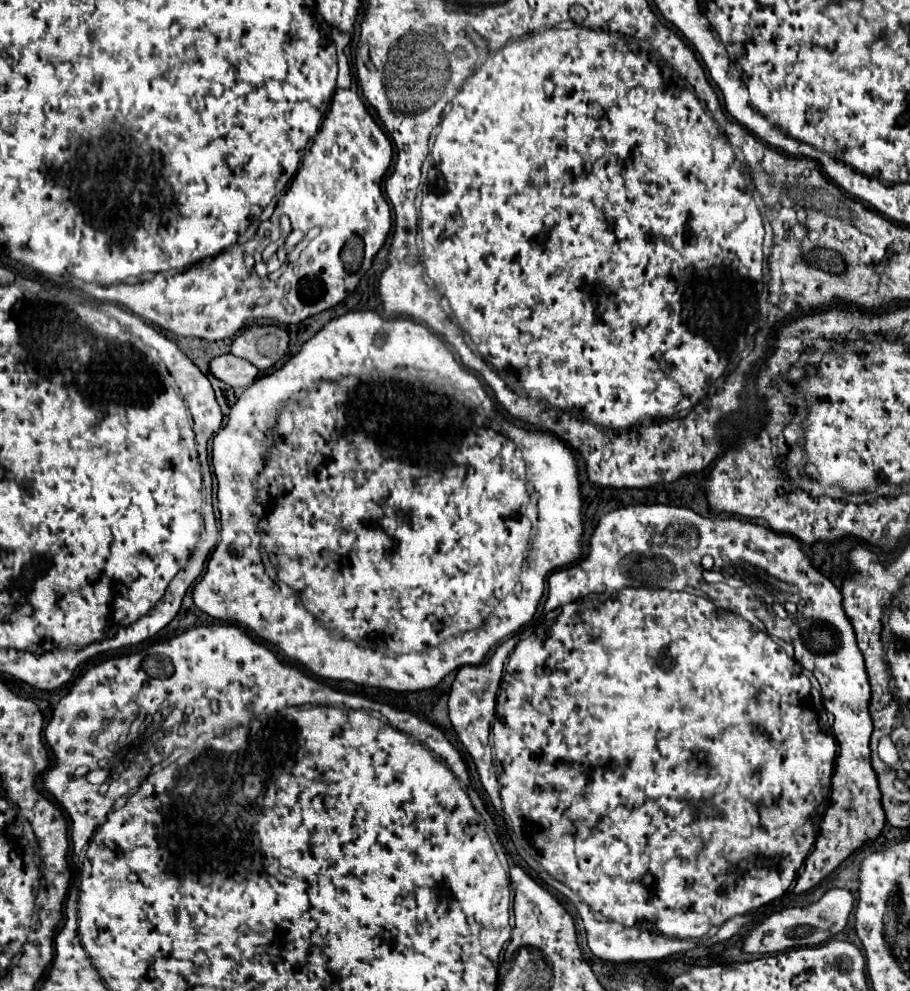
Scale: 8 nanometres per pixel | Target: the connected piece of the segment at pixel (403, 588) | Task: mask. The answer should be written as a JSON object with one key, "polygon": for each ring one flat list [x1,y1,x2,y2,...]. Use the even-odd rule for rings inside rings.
{"polygon":[[350,311,350,313,346,313,346,315,342,315,342,317,336,317,336,319,332,319,332,321,330,321,330,323,326,323,326,325,324,325,324,327,322,327,322,331,318,331,318,333,316,333,316,335,314,335,314,337,312,337,312,339,310,339,310,341,306,341,306,343,304,343,304,345,302,345,302,349,300,349,300,351,298,351,298,353,296,353,296,355,294,355,294,357,292,357,292,359,290,359,290,361,288,361,288,363,286,363,286,365,284,365,284,367,280,367,280,369,278,369,278,371,274,371,274,373,270,373,270,375,264,375,264,377,260,377,260,379,256,379,256,381,254,381,254,383,252,383,252,385,250,385,250,387,248,387,248,389,246,389,246,391,244,391,244,393,242,393,242,395,240,395,240,399,238,399,238,401,236,401,236,405,234,405,234,407,232,407,232,411,230,411,230,415,228,415,228,423,226,423,226,425,224,425,224,427,222,427,222,431,218,431,218,433,216,433,216,435,214,435,214,439,212,439,212,465,214,465,214,473,216,473,216,479,218,479,218,509,220,509,220,525,222,525,222,527,220,527,220,545,218,545,218,547,216,547,216,549,214,549,214,553,212,553,212,555,210,555,210,559,208,559,208,565,206,565,206,573,204,573,204,575,202,575,202,577,200,577,200,581,198,581,198,583,196,583,196,585,194,585,194,593,192,593,192,597,194,597,194,605,196,605,196,607,198,607,198,609,200,609,200,611,204,611,204,613,206,613,206,615,210,615,210,617,214,617,214,619,220,619,220,621,232,621,232,623,234,623,234,621,236,621,236,623,240,623,240,625,246,625,246,627,250,627,250,629,252,629,252,631,254,631,254,633,256,633,256,635,258,635,258,637,262,637,262,639,266,639,266,641,270,641,270,643,274,643,274,645,278,645,278,647,280,647,280,649,282,649,282,651,284,651,284,653,286,653,286,655,288,655,288,657,290,657,290,659,294,659,294,661,300,661,300,663,302,663,302,665,304,665,304,667,306,667,306,669,308,669,308,671,312,671,312,673,314,673,314,675,318,675,318,677,324,677,324,679,346,679,346,681,354,681,354,683,368,683,368,685,372,685,372,687,386,687,386,689,392,689,392,691,418,691,418,689,428,689,428,687,434,687,434,685,438,685,438,683,440,683,440,681,442,681,442,677,444,677,444,675,448,675,448,673,450,673,450,671,454,671,454,669,458,669,458,667,462,667,462,665,478,665,478,663,482,663,482,661,484,661,484,657,486,657,486,655,488,655,488,651,490,651,490,649,492,649,492,647,494,647,494,645,496,645,496,643,498,643,498,641,502,641,502,637,508,637,508,635,512,635,512,633,516,633,516,631,518,631,518,629,520,629,520,627,522,627,522,625,524,625,524,623,528,623,528,621,530,621,530,619,532,619,532,617,534,617,534,613,536,613,536,607,538,607,538,603,540,603,540,599,542,599,542,591,544,591,544,579,546,579,546,575,548,575,548,573,550,573,550,571,554,571,554,569,560,569,560,567,566,567,566,565,568,565,568,563,572,563,572,561,576,561,576,559,578,559,578,557,580,557,580,553,582,553,582,551,580,551,580,537,582,537,582,517,580,517,580,507,582,507,582,501,580,501,580,489,578,489,578,467,576,467,576,459,574,459,574,455,572,455,572,451,570,451,570,449,568,449,568,445,564,445,564,441,560,441,560,439,558,439,558,437,554,437,554,435,550,435,550,433,544,433,544,431,526,431,526,429,522,429,522,427,516,427,516,425,506,425,506,423,510,423,510,421,508,421,508,419,506,419,506,417,504,417,504,413,502,413,502,411,498,411,498,409,496,409,496,407,494,407,494,405,492,405,492,401,490,401,490,399,488,399,488,397,484,397,484,393,482,393,482,395,476,395,476,389,472,389,472,381,480,381,480,379,478,379,478,377,474,377,474,375,472,375,472,373,468,373,468,371,466,371,466,369,464,369,464,367,462,367,462,365,460,365,460,363,458,363,458,361,456,361,456,359,454,359,454,353,452,353,452,351,450,351,450,349,446,349,446,345,444,345,444,343,442,343,442,341,440,341,440,337,438,337,438,335,434,335,434,333,432,333,432,331,430,331,430,329,428,329,428,327,426,327,426,325,422,325,422,323,416,323,416,321,412,321,412,319,384,319,384,317,382,317,382,315,378,315,378,313,376,313,376,311],[392,367,412,367,412,369,396,369,396,371,392,371,392,373,382,373,382,371,386,371,386,369,392,369],[414,369,420,369,420,371,432,371,432,373,440,373,440,377,448,377,448,381,456,381,456,385,468,385,468,389,464,389,464,391,474,391,474,403,472,403,472,401,470,401,470,399,466,399,466,397,464,397,464,393,462,393,462,391,460,391,460,389,456,389,456,387,452,387,452,385,450,385,450,383,446,383,446,381,444,381,444,379,440,379,440,377,436,377,436,375,428,375,428,373,418,373,418,371,414,371],[274,425,276,425,276,427,278,427,278,433,274,433,274,441,272,441,272,443,270,443,270,449,268,449,268,437,270,437,270,435,272,435,272,429,274,429],[526,477,528,477,528,483,532,483,532,487,534,487,534,499,536,499,536,513,538,513,538,521,536,521,536,531,534,531,534,533,532,533,532,545,530,545,530,529,532,529,532,525,530,525,530,521,528,521,528,517,526,517,526,515,524,515,524,513,522,513,522,507,524,507,524,505,526,505,526,503,528,503,528,493,526,493],[250,505,252,505,252,511,254,511,254,515,256,515,256,517,258,517,258,519,260,519,260,529,256,529,256,517,252,517,252,511,250,511],[258,531,260,531,260,533,262,533,262,543,264,543,264,551,266,551,266,555,268,555,268,561,270,561,270,563,272,563,272,569,274,569,274,575,276,575,276,579,280,579,280,581,284,581,284,583,286,583,286,585,280,585,280,583,276,583,276,581,272,581,272,579,270,579,270,575,268,575,268,573,266,573,266,569,264,569,264,565,262,565,262,553,260,553,260,547,262,547,262,545,260,545,260,533,258,533],[240,533,246,533,246,535,248,535,248,537,250,537,250,545,248,545,248,547,244,547,244,549,242,549,242,551,238,551,238,549,234,549,234,547,232,547,232,545,234,545,234,541,236,541,236,537,238,537,238,535,240,535],[312,613,314,613,314,615,316,615,316,617,318,617,318,619,320,619,320,621,322,621,322,623,326,623,326,625,330,625,330,627,332,627,332,629,336,629,336,631,338,631,338,633,340,633,340,635,346,635,346,637,348,637,348,639,346,639,346,637,340,637,340,635,338,635,338,633,332,633,332,631,330,631,330,629,326,629,326,627,324,627,324,625,320,625,320,621,316,621,316,617,312,617],[366,641,378,641,378,643,374,643,374,645,378,645,378,647,382,647,382,649,388,649,388,651,390,651,390,653,396,653,396,655,390,655,390,653,384,653,384,651,380,651,380,649,368,649,368,647,360,647,360,645,358,645,358,643,366,643]]}

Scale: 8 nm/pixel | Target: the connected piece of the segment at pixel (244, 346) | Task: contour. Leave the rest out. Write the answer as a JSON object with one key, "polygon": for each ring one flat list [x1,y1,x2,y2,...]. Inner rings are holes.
{"polygon":[[252,325,232,343,232,355,248,359,260,371,270,369,288,349,290,335,280,325]]}

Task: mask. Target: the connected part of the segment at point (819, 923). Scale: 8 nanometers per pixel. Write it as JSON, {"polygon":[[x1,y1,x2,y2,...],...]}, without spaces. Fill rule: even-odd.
{"polygon":[[830,889,820,901,806,907,792,907,770,915,756,929,744,937,746,953,780,953,792,947,808,947,830,941,834,935,842,933,848,925,848,917,854,909,854,895,846,889]]}

